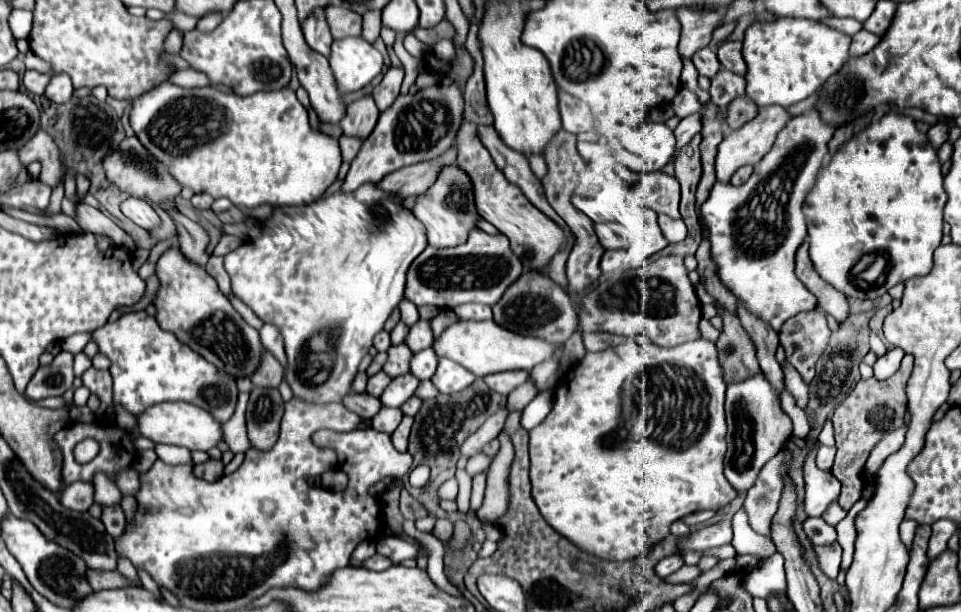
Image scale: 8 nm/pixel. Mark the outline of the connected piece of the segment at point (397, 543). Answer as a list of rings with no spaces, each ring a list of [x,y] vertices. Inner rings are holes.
[[[387,536],[377,542],[377,554],[389,558],[393,564],[401,564],[405,558],[415,558],[417,546],[409,544],[407,540],[401,540],[397,536]]]

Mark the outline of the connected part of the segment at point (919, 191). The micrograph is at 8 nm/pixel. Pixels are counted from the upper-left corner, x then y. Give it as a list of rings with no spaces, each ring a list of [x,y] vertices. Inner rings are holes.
[[[887,112],[879,122],[867,126],[855,138],[845,142],[829,160],[829,164],[819,170],[819,178],[803,206],[807,218],[811,262],[817,274],[841,290],[845,296],[877,298],[895,284],[907,282],[913,276],[923,276],[931,270],[933,252],[941,244],[943,236],[943,206],[945,190],[935,148],[931,148],[927,136],[913,126],[913,120],[909,116]],[[879,250],[891,256],[891,268],[885,276],[885,282],[875,290],[861,290],[851,280],[851,268],[861,260],[863,254]]]

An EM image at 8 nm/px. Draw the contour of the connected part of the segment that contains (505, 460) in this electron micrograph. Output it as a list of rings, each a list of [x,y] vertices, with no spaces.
[[[505,430],[499,434],[499,442],[501,442],[501,448],[487,470],[485,500],[483,500],[483,506],[477,510],[477,518],[489,524],[497,524],[499,518],[503,518],[503,514],[509,508],[507,474],[513,462],[513,444],[511,444],[511,436],[507,436]]]

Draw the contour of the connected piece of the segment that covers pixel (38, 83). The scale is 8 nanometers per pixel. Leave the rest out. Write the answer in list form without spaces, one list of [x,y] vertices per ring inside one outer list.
[[[27,70],[25,76],[23,76],[25,88],[33,94],[45,94],[45,88],[47,88],[49,80],[51,80],[49,74],[39,74],[39,72],[33,72],[33,70]]]

